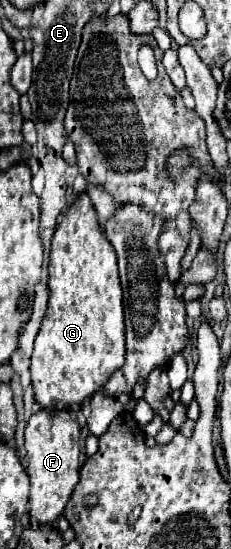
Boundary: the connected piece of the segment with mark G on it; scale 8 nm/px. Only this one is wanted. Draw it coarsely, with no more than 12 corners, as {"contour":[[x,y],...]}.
{"contour":[[81,194],[57,226],[31,378],[69,410],[125,364],[117,256]]}

